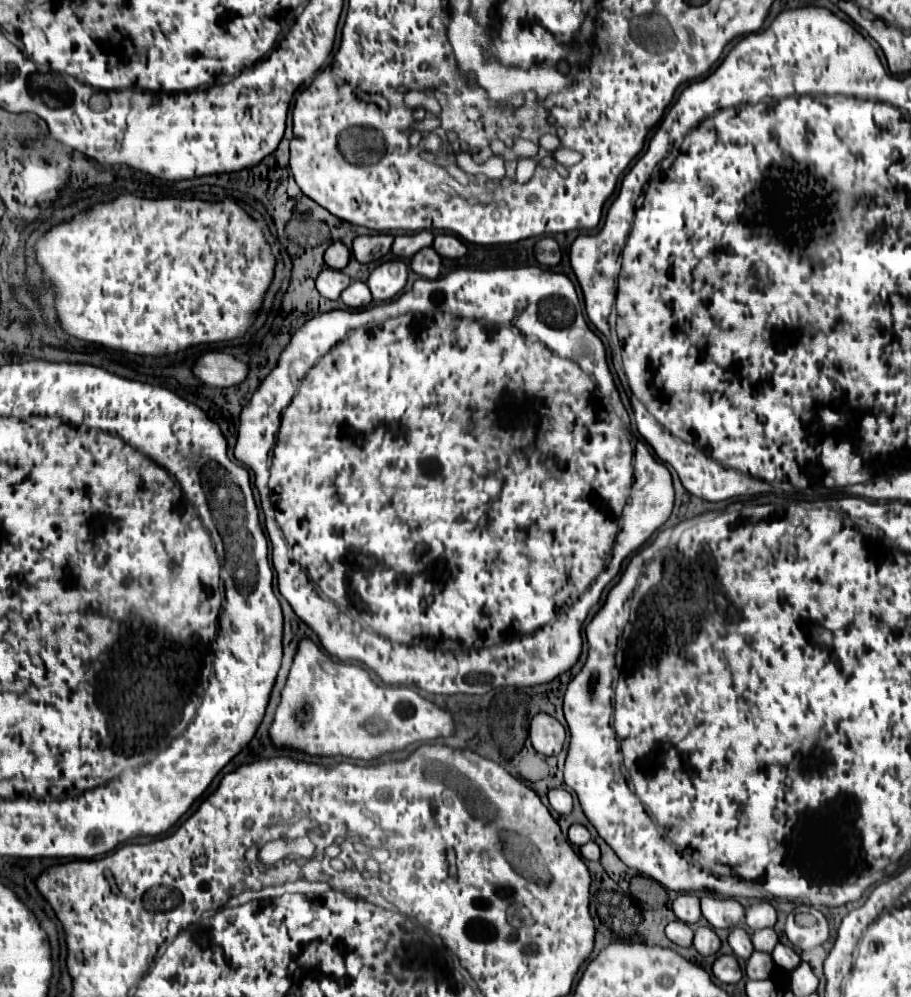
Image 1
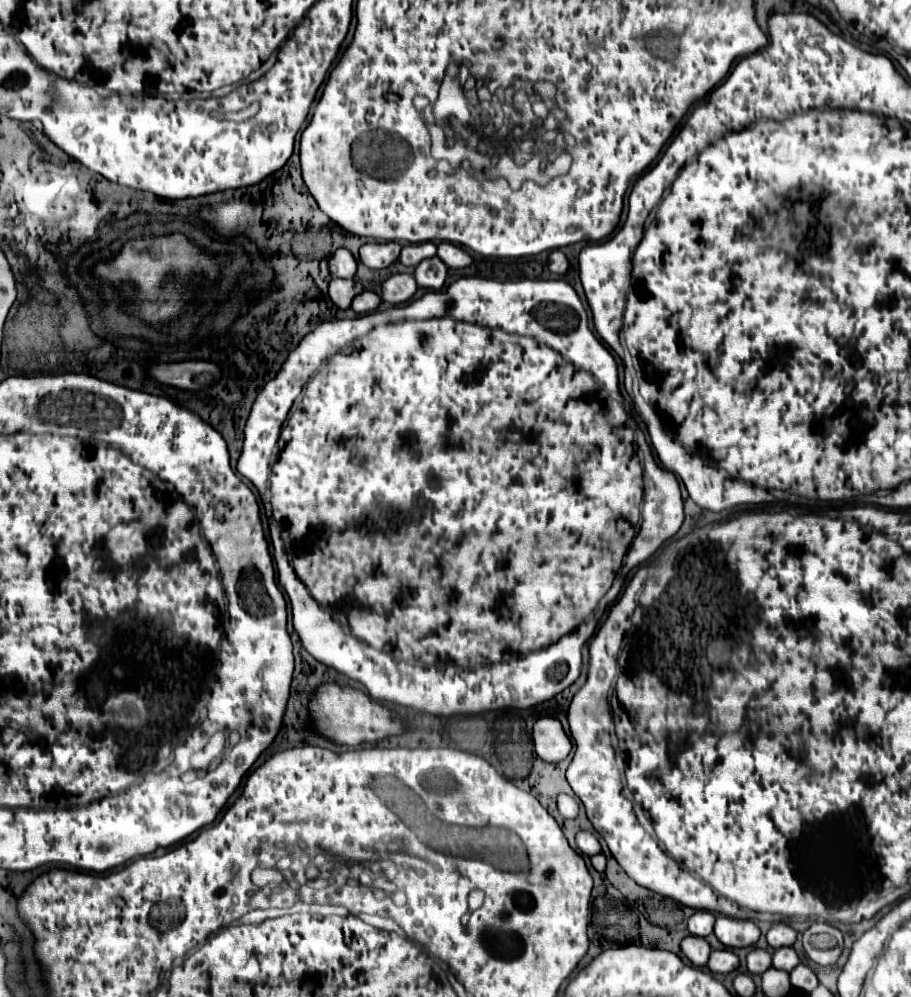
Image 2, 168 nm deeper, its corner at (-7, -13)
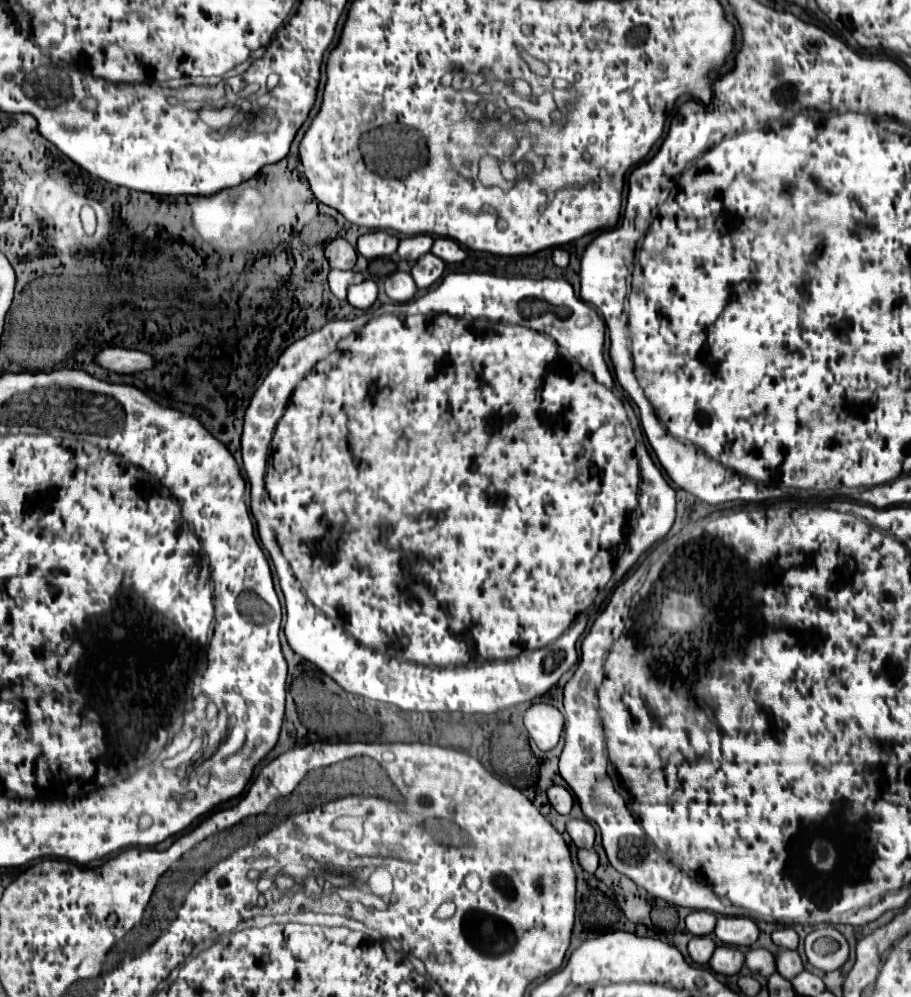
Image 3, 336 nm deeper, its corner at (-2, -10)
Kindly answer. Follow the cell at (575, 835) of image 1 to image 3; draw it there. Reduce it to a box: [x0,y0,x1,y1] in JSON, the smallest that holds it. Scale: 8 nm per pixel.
[566,820,594,850]

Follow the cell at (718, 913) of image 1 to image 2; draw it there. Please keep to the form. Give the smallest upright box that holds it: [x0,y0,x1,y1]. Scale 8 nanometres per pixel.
[715,915,759,947]

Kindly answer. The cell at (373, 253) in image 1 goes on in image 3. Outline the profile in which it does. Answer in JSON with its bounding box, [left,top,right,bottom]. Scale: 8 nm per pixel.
[358,232,398,260]

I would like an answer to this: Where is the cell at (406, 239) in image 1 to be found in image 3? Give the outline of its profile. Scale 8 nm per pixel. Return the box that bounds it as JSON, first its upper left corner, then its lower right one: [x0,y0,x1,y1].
[398,234,432,262]

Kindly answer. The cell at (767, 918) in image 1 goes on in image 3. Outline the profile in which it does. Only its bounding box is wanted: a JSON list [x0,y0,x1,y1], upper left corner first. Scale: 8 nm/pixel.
[772,928,798,948]

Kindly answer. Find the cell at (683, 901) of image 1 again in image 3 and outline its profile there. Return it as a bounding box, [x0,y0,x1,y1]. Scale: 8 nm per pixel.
[686,910,716,936]

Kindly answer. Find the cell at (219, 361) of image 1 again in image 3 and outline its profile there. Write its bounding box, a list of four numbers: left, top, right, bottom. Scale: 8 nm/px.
[96,348,156,374]

